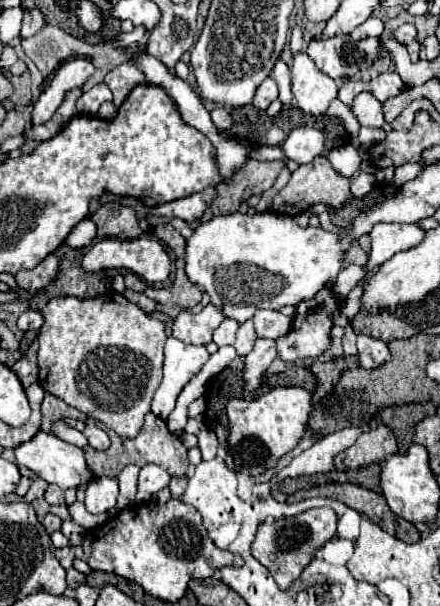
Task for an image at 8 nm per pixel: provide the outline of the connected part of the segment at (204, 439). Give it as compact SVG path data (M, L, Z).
M202 430L198 434L198 448L202 452L202 460L212 460L218 450L218 438L212 430Z

